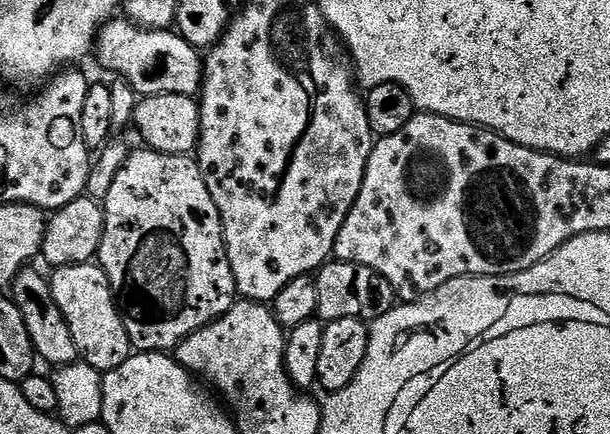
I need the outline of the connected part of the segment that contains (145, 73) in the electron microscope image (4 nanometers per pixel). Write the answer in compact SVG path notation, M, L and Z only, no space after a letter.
M115 18L98 32L96 57L110 72L131 84L139 97L156 94L184 94L197 97L202 91L204 56L177 31L139 28L130 20Z

